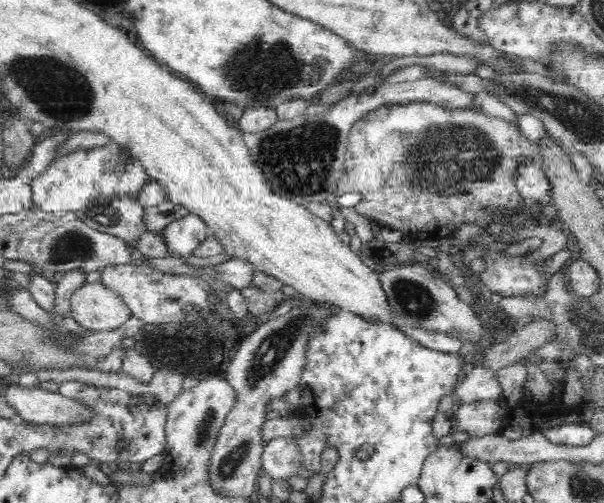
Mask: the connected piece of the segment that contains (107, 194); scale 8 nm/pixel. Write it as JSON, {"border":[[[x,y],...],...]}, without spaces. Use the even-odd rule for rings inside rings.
{"border":[[[110,140],[110,143],[102,147],[76,149],[58,157],[31,183],[33,205],[44,213],[76,214],[77,211],[90,209],[92,202],[98,198],[110,199],[113,196],[120,196],[137,199],[140,190],[150,180],[152,177],[148,175],[140,160],[122,144]]]}

